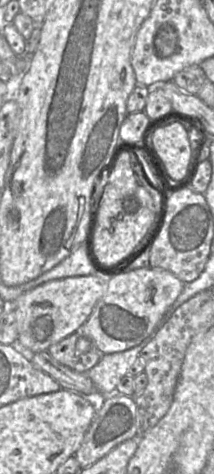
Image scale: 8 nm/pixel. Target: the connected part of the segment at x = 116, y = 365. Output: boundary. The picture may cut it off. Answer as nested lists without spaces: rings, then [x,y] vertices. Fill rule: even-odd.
[[[149,336],[139,345],[126,351],[102,355],[99,362],[85,373],[91,379],[101,397],[116,392],[118,383],[127,374],[141,350],[152,338],[153,336]]]

